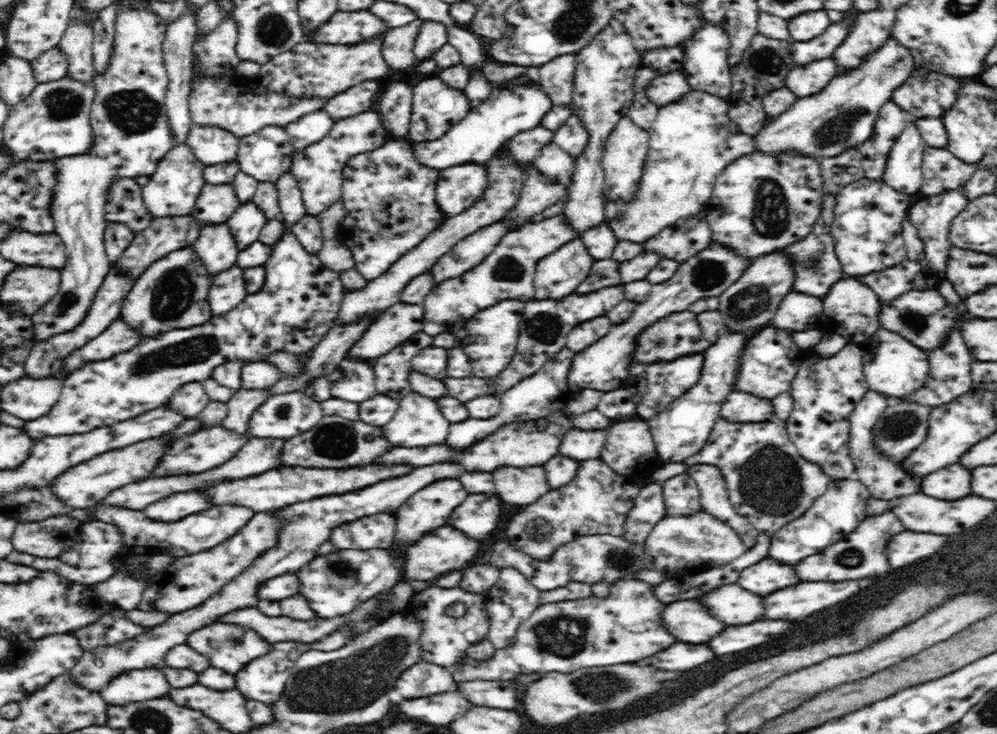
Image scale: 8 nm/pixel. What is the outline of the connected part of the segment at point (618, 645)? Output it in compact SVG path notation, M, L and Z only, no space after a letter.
M625 578L614 581L610 585L610 594L606 598L590 596L584 600L570 600L562 603L543 605L526 620L516 632L513 644L514 648L506 647L506 652L495 650L494 658L478 664L474 668L474 662L464 658L456 664L454 680L512 680L516 674L532 674L532 672L574 672L578 668L592 668L592 666L612 666L612 664L626 664L626 662L638 662L642 658L648 658L668 646L672 646L676 640L668 632L662 632L658 628L658 608L662 608L662 602L654 597L654 586L636 578Z

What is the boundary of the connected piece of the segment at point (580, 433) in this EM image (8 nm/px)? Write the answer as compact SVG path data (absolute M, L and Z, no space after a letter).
M570 430L564 434L564 440L560 442L558 454L575 461L598 459L600 452L605 448L606 430Z

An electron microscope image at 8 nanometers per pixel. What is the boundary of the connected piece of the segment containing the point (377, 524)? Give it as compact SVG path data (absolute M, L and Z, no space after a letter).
M374 514L333 528L329 541L338 549L390 548L396 536L396 520L390 514Z

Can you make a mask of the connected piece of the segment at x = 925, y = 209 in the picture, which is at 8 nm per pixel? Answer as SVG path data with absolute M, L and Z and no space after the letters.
M961 187L954 191L942 192L942 195L919 196L907 211L910 223L918 228L918 235L922 236L922 241L926 240L924 250L926 250L926 260L930 262L930 268L934 268L940 274L946 272L946 262L948 262L948 254L952 248L952 244L948 242L950 224L966 208L967 204L968 200L963 195L963 187Z

